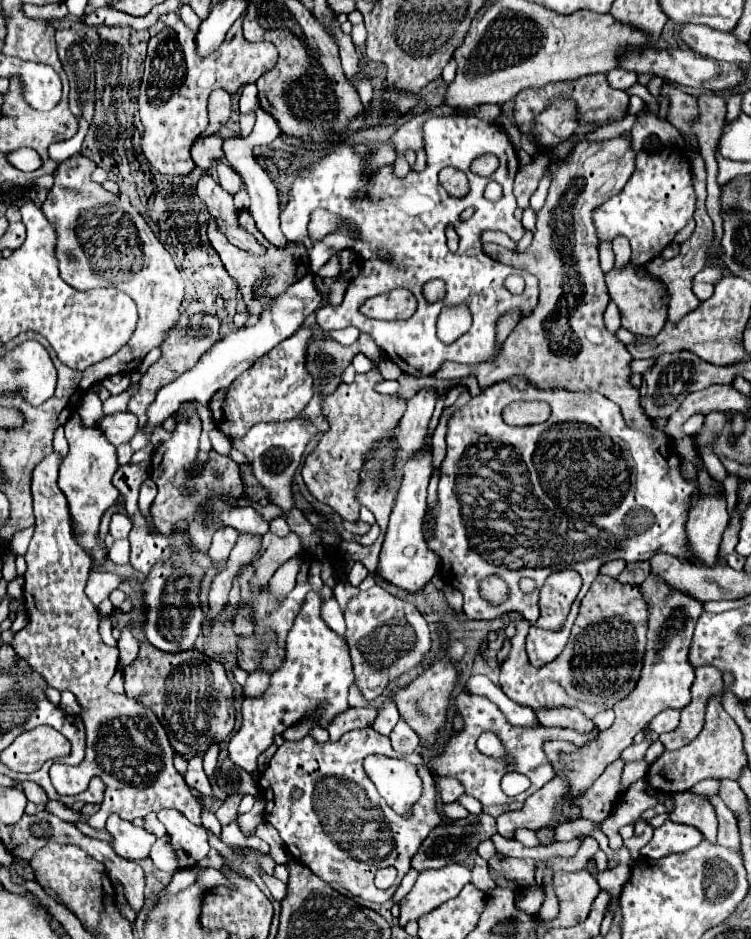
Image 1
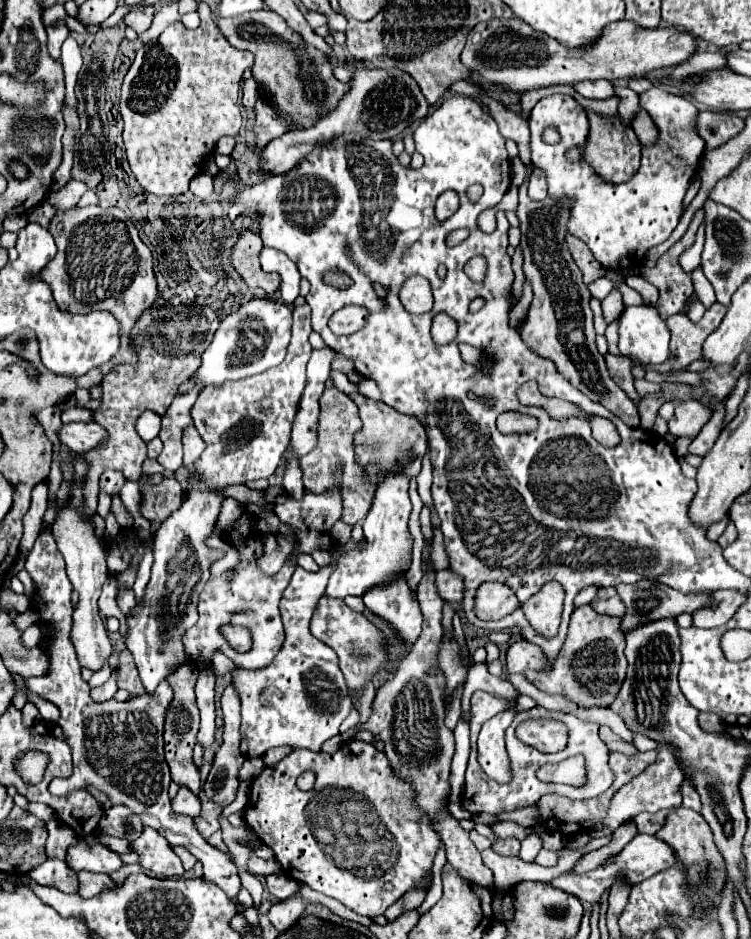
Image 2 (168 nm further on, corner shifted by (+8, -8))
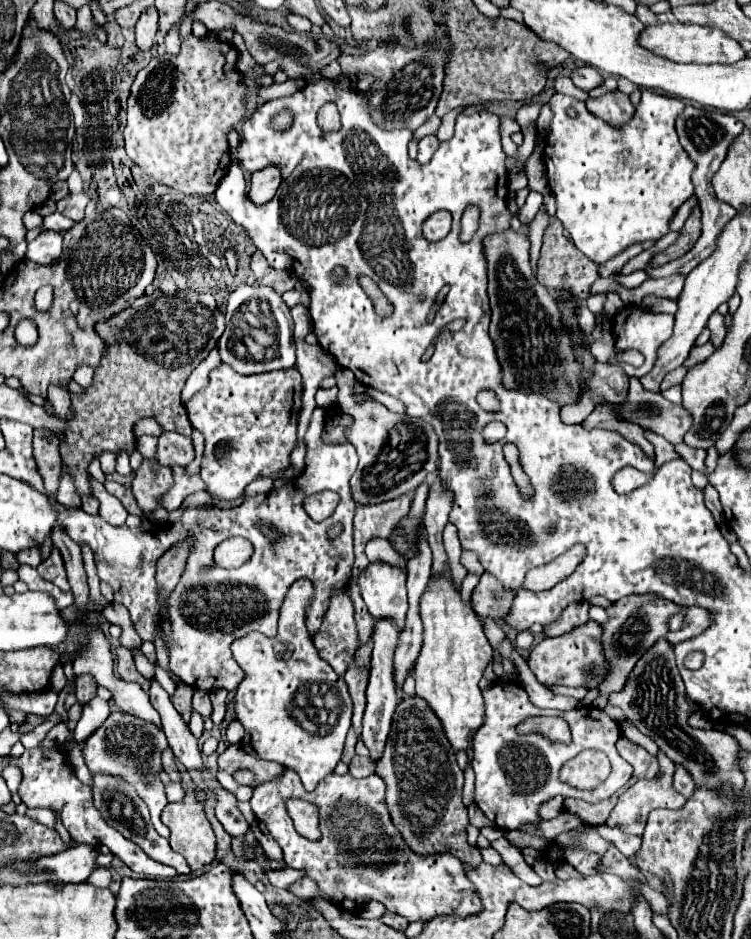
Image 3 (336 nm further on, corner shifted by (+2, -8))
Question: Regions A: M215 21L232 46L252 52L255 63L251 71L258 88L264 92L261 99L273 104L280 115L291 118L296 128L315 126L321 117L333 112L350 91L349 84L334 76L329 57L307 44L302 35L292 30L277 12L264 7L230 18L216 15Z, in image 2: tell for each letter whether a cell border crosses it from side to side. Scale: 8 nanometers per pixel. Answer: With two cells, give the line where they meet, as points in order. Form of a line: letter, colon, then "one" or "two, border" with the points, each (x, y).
A: one

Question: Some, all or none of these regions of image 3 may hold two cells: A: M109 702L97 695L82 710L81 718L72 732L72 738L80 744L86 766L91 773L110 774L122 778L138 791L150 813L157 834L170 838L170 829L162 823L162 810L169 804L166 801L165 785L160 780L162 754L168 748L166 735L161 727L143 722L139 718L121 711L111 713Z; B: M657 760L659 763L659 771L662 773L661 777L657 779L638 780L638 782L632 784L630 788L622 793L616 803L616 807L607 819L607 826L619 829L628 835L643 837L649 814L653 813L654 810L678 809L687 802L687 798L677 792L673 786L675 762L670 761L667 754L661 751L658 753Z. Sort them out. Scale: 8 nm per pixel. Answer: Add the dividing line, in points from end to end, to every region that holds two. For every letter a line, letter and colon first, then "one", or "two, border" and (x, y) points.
A: two, border (111, 713), (96, 730), (80, 744)
B: one

